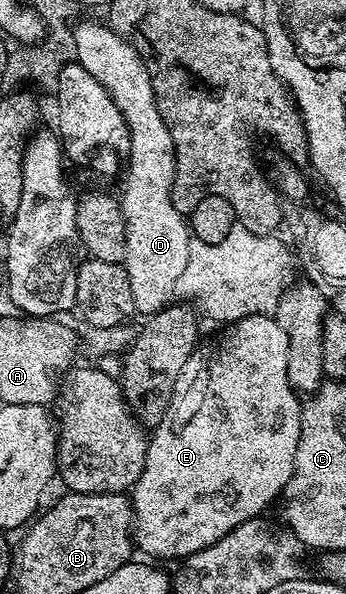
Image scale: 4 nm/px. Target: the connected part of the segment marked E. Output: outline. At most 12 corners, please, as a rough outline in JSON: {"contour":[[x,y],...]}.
{"contour":[[288,334],[199,343],[153,425],[132,539],[181,561],[261,517],[302,437]]}

